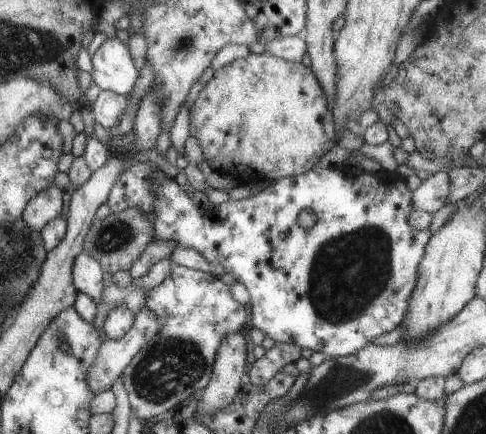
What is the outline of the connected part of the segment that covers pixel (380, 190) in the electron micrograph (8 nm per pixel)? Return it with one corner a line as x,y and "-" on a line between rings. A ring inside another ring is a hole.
153,164
153,189
157,194
153,209
155,210
155,219
153,220
153,234
156,238
175,240
180,247
192,248
208,262
220,263
226,273
231,274
237,282
242,283
248,294
248,320
247,328
256,327
265,336
274,340
275,343
294,343
298,348
306,348
312,352
322,352
326,357
348,356
360,350
366,343
370,343
374,337
379,334
391,331
395,325
400,324
403,314
406,312
411,290
414,288
417,279
417,266
425,251
426,243
431,233
425,231
417,231
410,228
407,223
410,211
413,208
411,203
411,192
406,187
404,178
392,171
376,171
369,174
362,171
354,164
330,165
326,168
310,169
308,172
294,175
291,177
280,177
278,182
274,182
272,186
266,187
255,196
229,200
214,206
212,210
205,210
202,206
196,206
188,195
182,191
173,179
167,179
160,174
160,170
-
308,208
316,216
315,224
309,230
303,230
296,223
296,215
300,210

